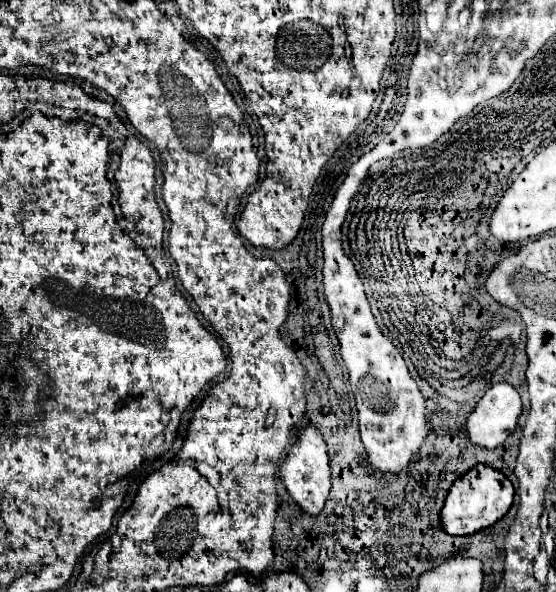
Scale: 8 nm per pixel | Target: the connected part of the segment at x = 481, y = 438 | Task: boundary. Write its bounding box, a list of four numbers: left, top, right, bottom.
[466,383,522,449]

